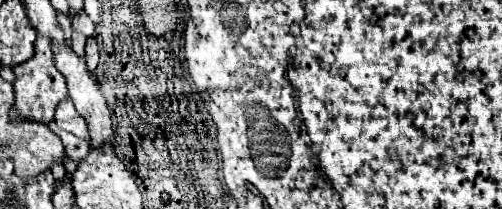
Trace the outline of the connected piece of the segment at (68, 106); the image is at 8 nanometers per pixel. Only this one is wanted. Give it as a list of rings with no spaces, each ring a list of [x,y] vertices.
[[[69,97],[61,103],[61,107],[57,107],[55,123],[57,123],[59,129],[69,131],[69,133],[73,133],[79,139],[89,141],[89,131],[85,127],[85,119],[81,119],[81,115],[77,115],[77,111],[73,107],[73,101]]]

